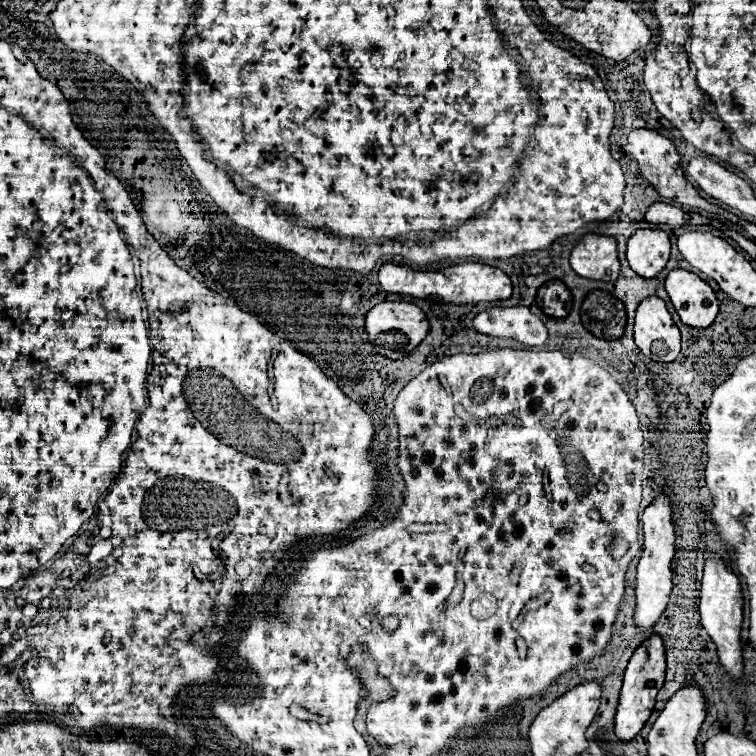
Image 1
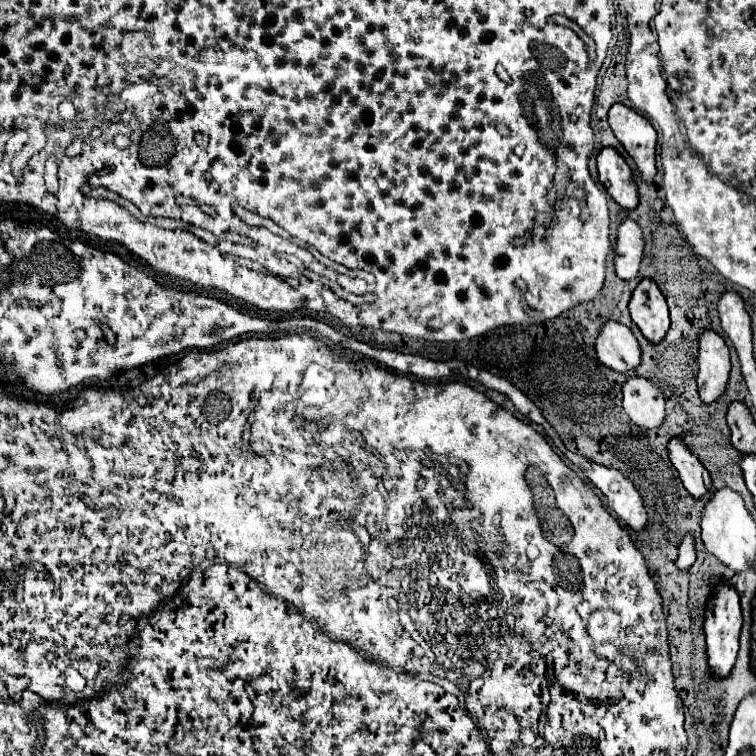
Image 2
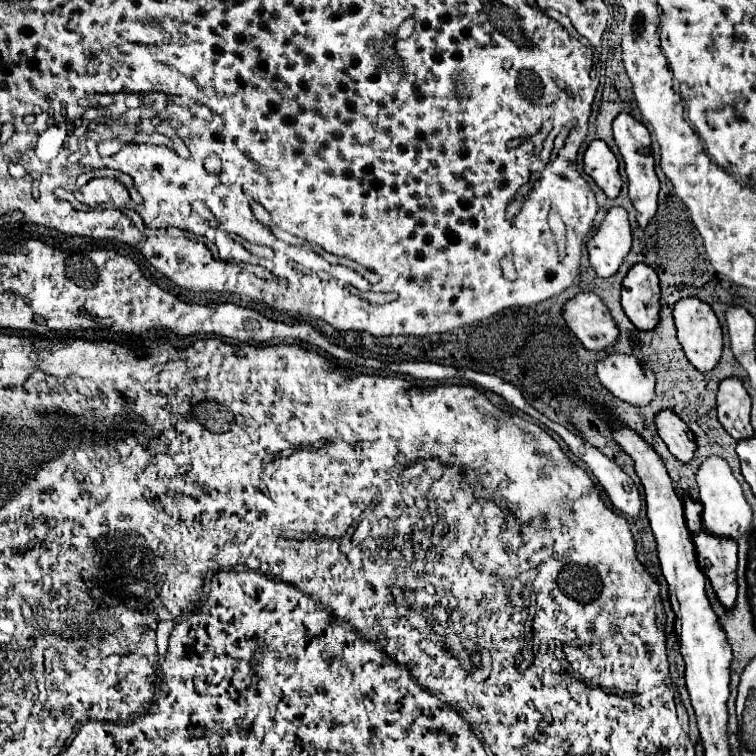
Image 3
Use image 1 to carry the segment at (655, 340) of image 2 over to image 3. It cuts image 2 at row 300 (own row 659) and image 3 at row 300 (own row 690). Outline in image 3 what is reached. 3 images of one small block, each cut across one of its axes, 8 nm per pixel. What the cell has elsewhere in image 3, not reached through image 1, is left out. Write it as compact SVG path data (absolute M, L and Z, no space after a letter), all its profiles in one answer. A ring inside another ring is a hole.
M634 264L622 280L622 308L638 330L658 324L660 286L658 276L648 264Z

